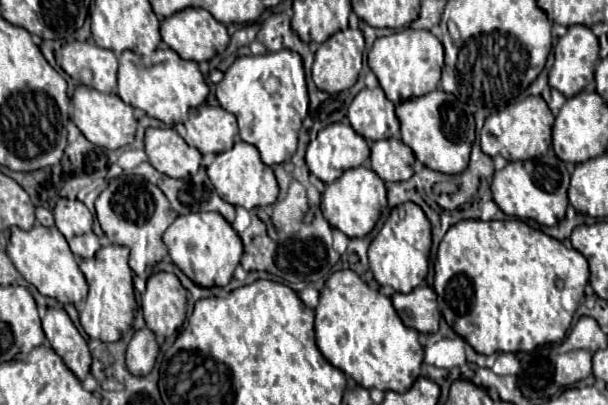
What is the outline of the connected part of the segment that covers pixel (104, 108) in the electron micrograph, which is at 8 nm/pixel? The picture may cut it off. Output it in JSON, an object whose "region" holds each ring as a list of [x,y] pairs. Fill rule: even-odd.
{"region":[[[79,85],[73,93],[73,123],[93,145],[103,145],[105,149],[119,149],[131,145],[137,129],[137,119],[131,105],[123,103],[115,93],[105,95],[85,85]]]}

